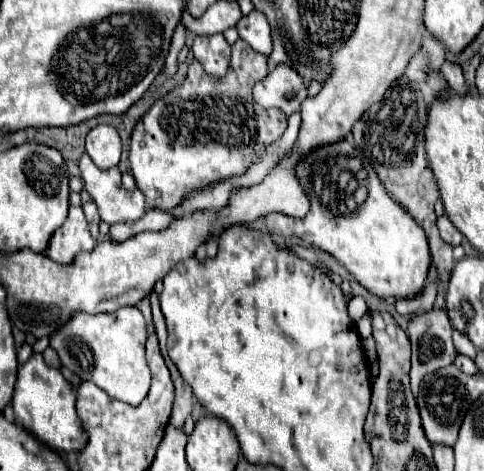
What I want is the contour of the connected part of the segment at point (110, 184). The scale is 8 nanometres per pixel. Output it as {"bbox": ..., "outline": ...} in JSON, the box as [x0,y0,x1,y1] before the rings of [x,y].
{"bbox":[79,153,145,221],"outline":[[[85,153],[79,161],[79,169],[85,189],[97,203],[103,221],[137,221],[145,213],[143,193],[139,189],[135,189],[133,193],[125,191],[125,187],[121,185],[121,171],[117,167],[101,171]]]}

